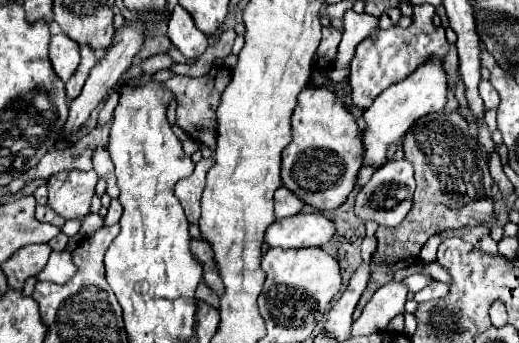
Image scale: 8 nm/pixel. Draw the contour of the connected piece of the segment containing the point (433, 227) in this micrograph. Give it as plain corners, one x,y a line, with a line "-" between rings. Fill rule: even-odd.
439,111
439,113
429,113
427,117
421,117
411,127
411,133
403,137
401,147
403,147
405,159
415,169
417,189
415,189
413,207
397,227
377,229
375,233
377,249
369,265
371,277
369,277
367,289
363,291
355,307
353,321
359,319
363,307
369,303
373,293
395,277
395,267
405,269
417,263
417,255
431,235
443,233
447,229
461,229
467,225
487,225
495,241
503,239
503,227
497,225
493,199
489,195
493,179
489,175
487,157
481,153
481,147
477,145
477,139
471,133
471,125
457,111
455,113

